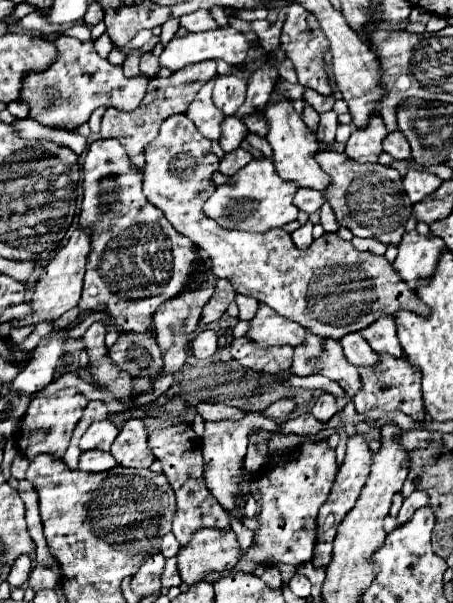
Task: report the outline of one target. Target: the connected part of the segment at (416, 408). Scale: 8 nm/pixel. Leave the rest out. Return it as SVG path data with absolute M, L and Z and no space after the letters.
M381 355L381 363L375 367L359 367L359 373L363 377L363 389L355 395L355 409L357 413L363 413L367 417L375 417L387 411L403 411L413 421L425 421L423 411L423 399L419 389L419 373L415 373L415 367L407 359L391 359L387 355Z

